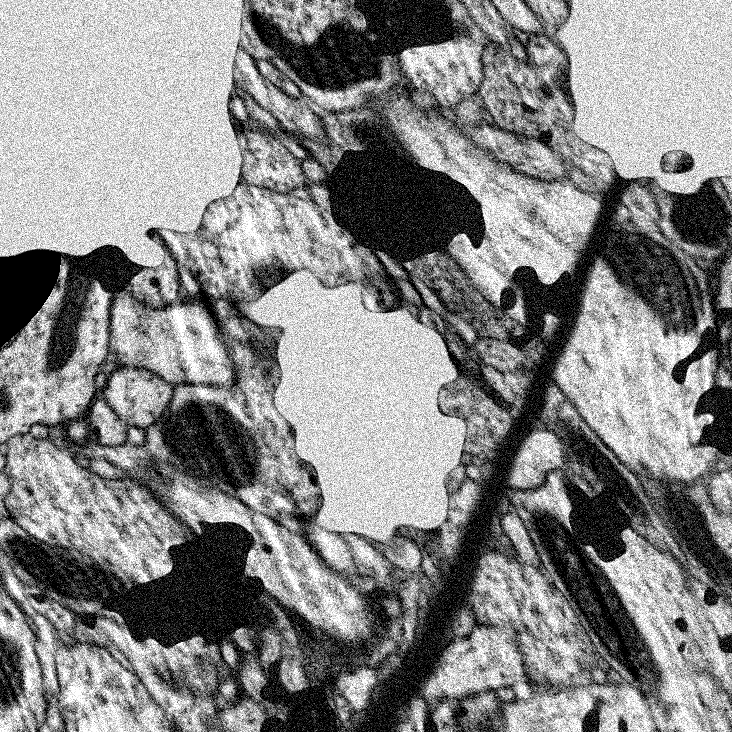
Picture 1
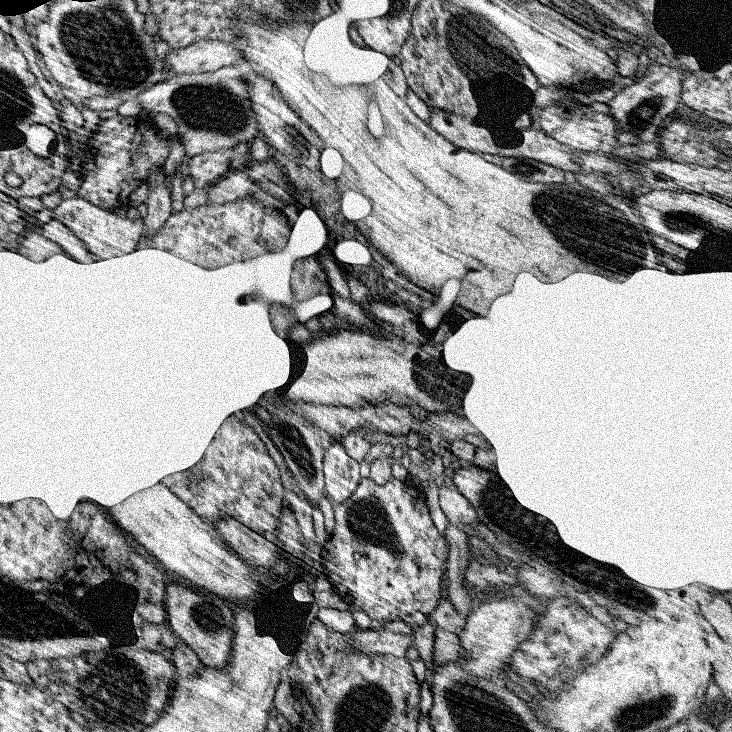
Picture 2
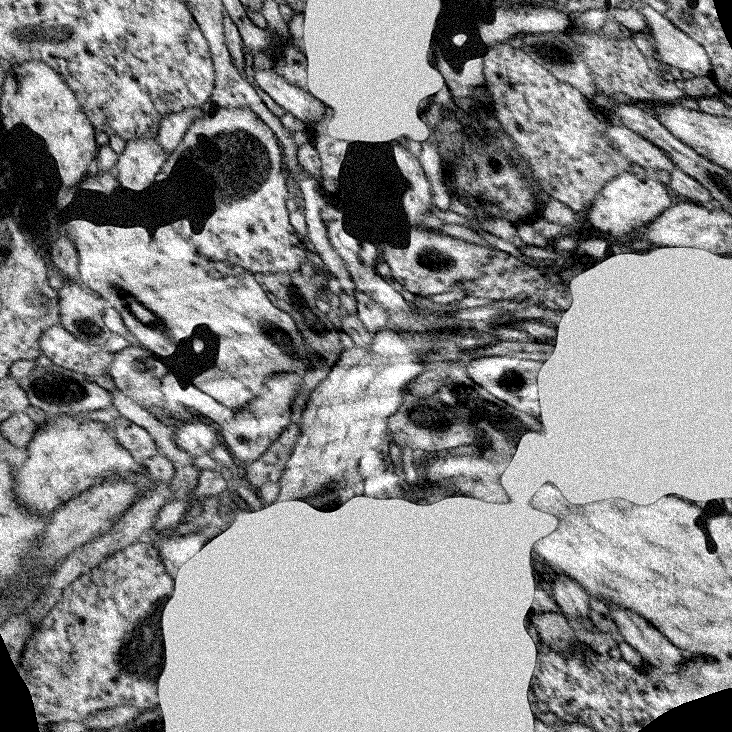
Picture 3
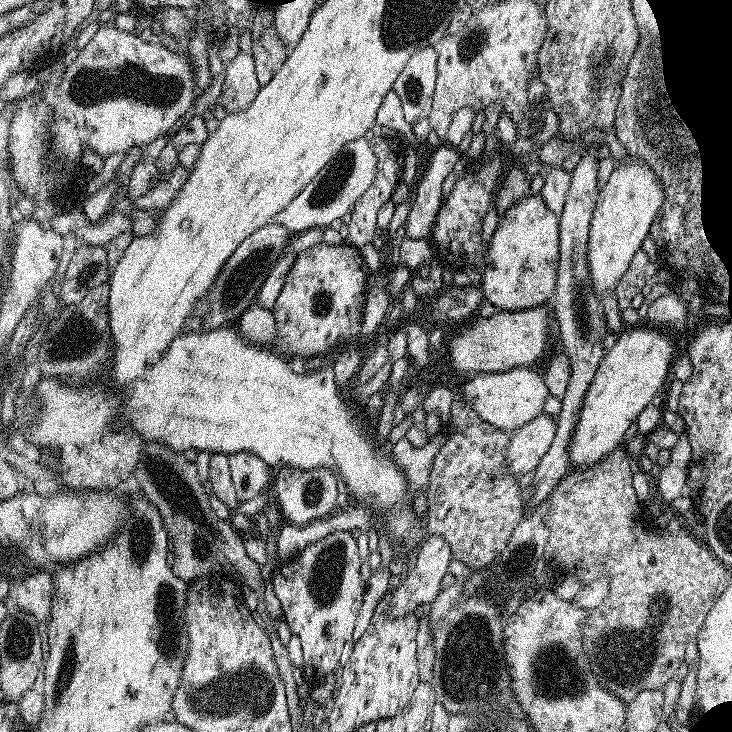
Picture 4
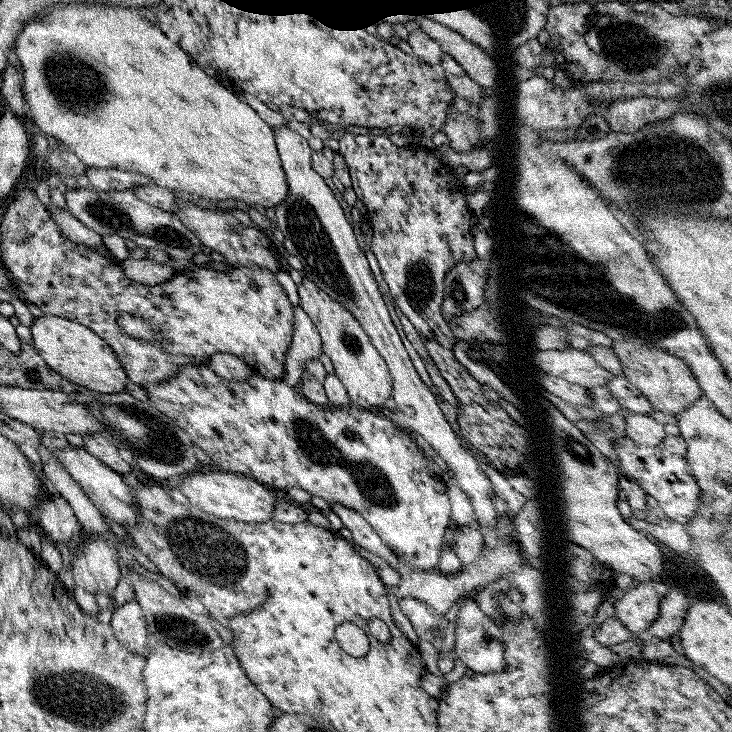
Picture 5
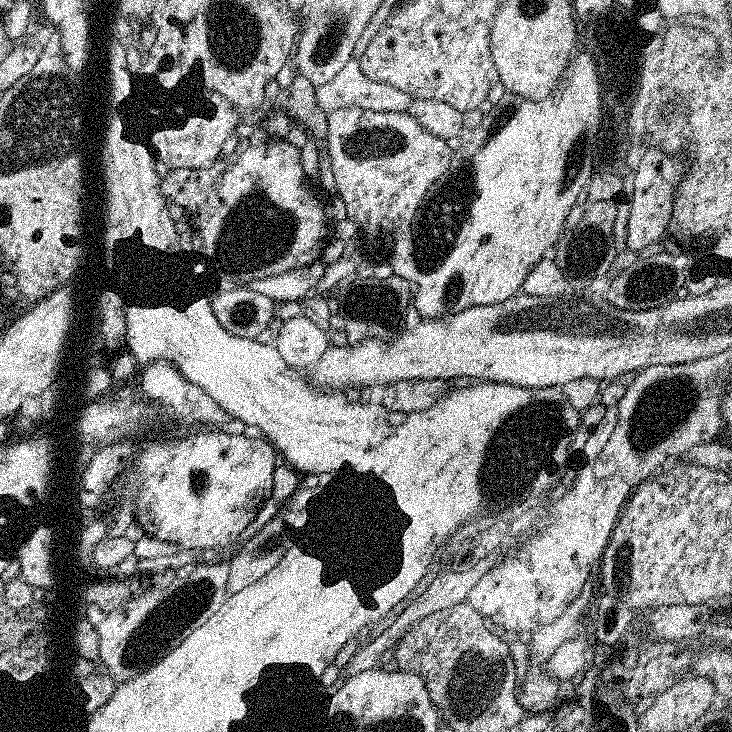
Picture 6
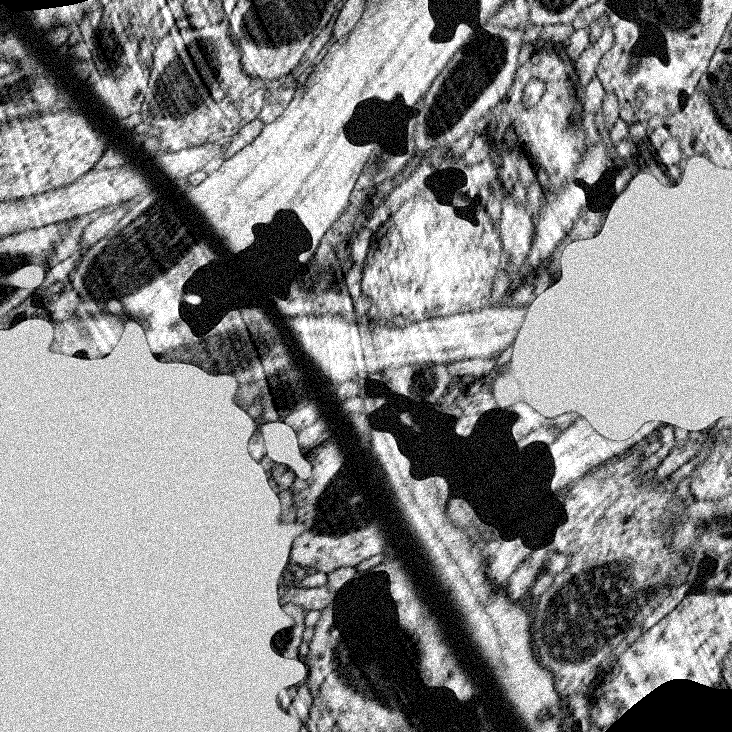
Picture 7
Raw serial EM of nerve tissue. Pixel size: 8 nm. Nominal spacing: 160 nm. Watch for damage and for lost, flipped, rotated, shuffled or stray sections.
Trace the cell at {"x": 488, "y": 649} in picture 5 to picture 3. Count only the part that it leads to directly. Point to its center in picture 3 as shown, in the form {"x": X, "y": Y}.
{"x": 307, "y": 107}

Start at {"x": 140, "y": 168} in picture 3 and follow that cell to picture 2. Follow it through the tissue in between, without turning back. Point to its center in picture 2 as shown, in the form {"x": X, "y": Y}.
{"x": 497, "y": 626}

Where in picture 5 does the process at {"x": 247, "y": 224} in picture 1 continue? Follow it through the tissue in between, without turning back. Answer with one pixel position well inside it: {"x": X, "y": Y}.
{"x": 365, "y": 376}

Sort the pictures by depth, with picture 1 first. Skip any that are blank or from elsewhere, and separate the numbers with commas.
1, 2, 7, 6, 4, 3, 5

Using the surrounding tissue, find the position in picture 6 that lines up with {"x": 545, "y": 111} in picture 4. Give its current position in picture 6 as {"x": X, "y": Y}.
{"x": 4, "y": 660}

